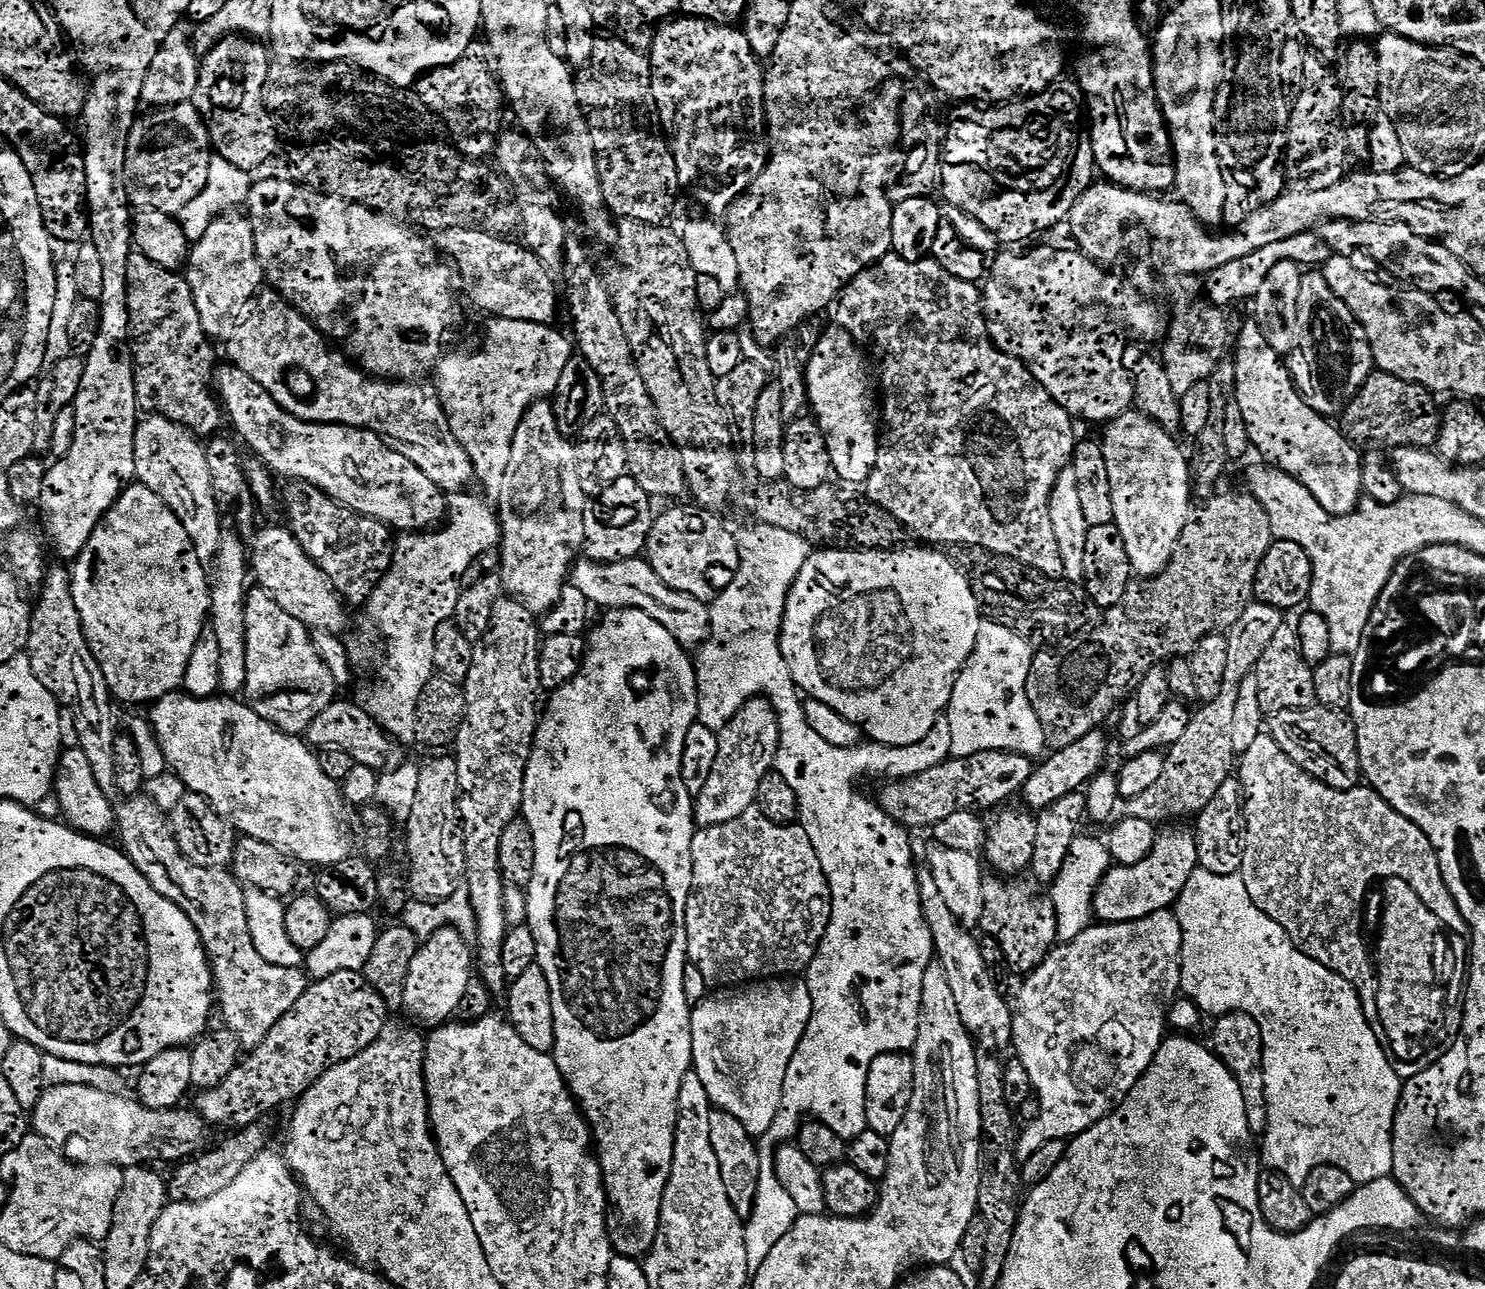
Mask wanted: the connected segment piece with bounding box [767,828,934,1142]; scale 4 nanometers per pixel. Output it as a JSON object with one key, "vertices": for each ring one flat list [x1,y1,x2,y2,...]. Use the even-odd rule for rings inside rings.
{"vertices":[[820,828,820,832,812,832,810,838,830,886,832,917,806,973,812,1017,802,1034,802,1042,798,1042,790,1070,786,1070,782,1102,774,1126,770,1126,767,1134,769,1141,795,1141,805,1118,825,1124,845,1142,855,1139,869,1129,866,1086,874,1058,911,1053,916,1039,919,1041,922,1036,922,978,933,963,934,951,920,900,918,872,908,872,908,876,896,876,896,872,892,872,892,876,884,876,884,872,880,872,880,860,876,860,876,864,860,864,860,856,848,860,844,852,832,860,832,852,836,852,836,848,828,848,828,844,836,844,832,836,840,836,840,832,824,832,824,828]]}

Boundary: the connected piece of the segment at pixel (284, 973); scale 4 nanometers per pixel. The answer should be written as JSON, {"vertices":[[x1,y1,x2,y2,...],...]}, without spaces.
{"vertices":[[261,958,252,972,228,972,224,980,214,980,214,996,220,999,220,1012,224,1015,227,1031,233,1032,241,1049,256,1048,274,1030,274,1026,290,1010,290,1002,298,1002,308,988,309,977,300,968,274,966]]}

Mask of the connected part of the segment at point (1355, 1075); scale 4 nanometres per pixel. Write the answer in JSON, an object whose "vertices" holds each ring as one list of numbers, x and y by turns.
{"vertices":[[1197,866,1194,874,1190,874,1190,882,1182,890,1174,905,1174,915,1180,923,1180,931,1184,933,1184,941,1180,943,1180,978,1184,992,1197,992,1201,1002,1216,1007,1225,1014,1243,1014,1258,1029,1264,1043,1263,1070,1268,1073,1268,1104,1272,1104,1272,1132,1268,1132,1268,1156,1272,1164,1284,1168,1292,1180,1304,1180,1308,1168,1312,1164,1320,1164,1320,1160,1332,1160,1332,1164,1340,1164,1340,1168,1348,1168,1356,1180,1386,1179,1392,1176,1392,1127,1396,1121,1396,1107,1400,1105,1402,1091,1402,1076,1392,1069,1393,1061,1374,1027,1373,1021,1368,1021,1364,1013,1364,1004,1356,993,1357,985,1339,974,1331,972,1317,960,1312,960,1308,953,1300,951,1296,943,1274,922,1274,918,1267,916,1263,910,1250,898,1243,878,1210,874,1210,870]]}

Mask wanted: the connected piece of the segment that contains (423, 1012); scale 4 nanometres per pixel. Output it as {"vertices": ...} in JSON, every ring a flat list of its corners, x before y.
{"vertices":[[453,927,438,929,431,937,425,939,423,946,417,949,414,961,407,972,406,986,403,990,403,1006,401,1011,411,1023,424,1030,441,1028,453,1016,451,1016,463,1002,470,986,470,980,474,978,474,952,471,947,466,948,463,935]]}

